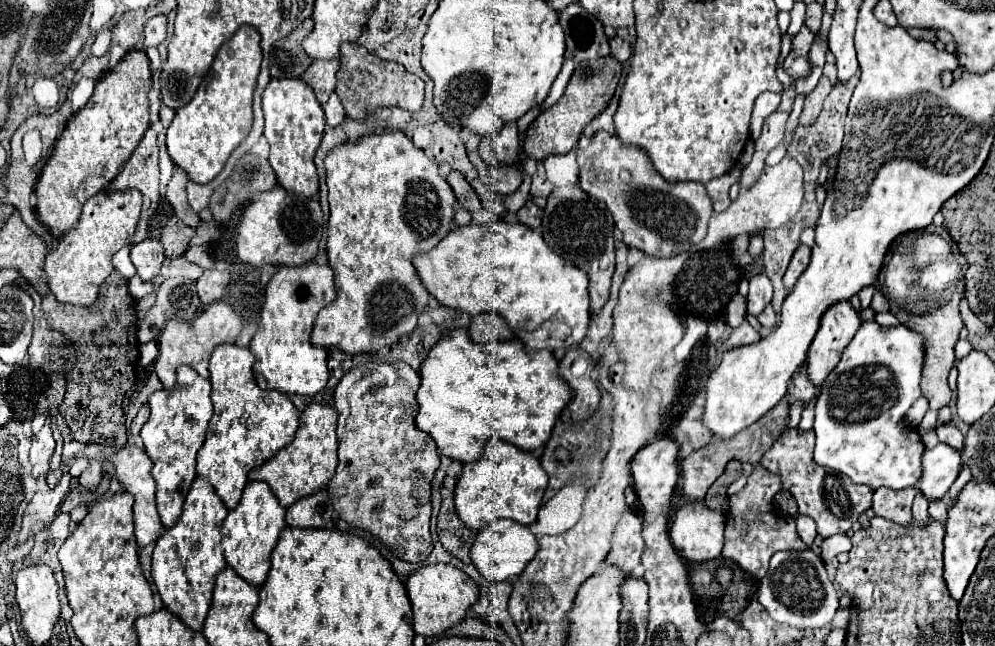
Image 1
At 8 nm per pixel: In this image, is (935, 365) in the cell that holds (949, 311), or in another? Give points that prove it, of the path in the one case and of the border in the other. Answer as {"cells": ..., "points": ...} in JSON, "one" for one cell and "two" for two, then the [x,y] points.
{"cells":"one","points":[[937,365]]}

